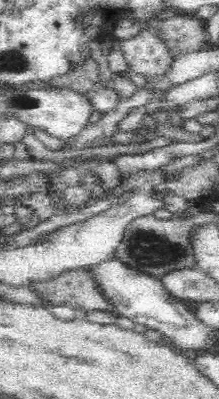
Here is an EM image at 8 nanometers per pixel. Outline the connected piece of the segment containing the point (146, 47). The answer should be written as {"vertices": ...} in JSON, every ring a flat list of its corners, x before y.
{"vertices":[[147,28,134,37,118,40,128,66,144,78,150,78,169,69,174,56,170,56,163,42]]}

